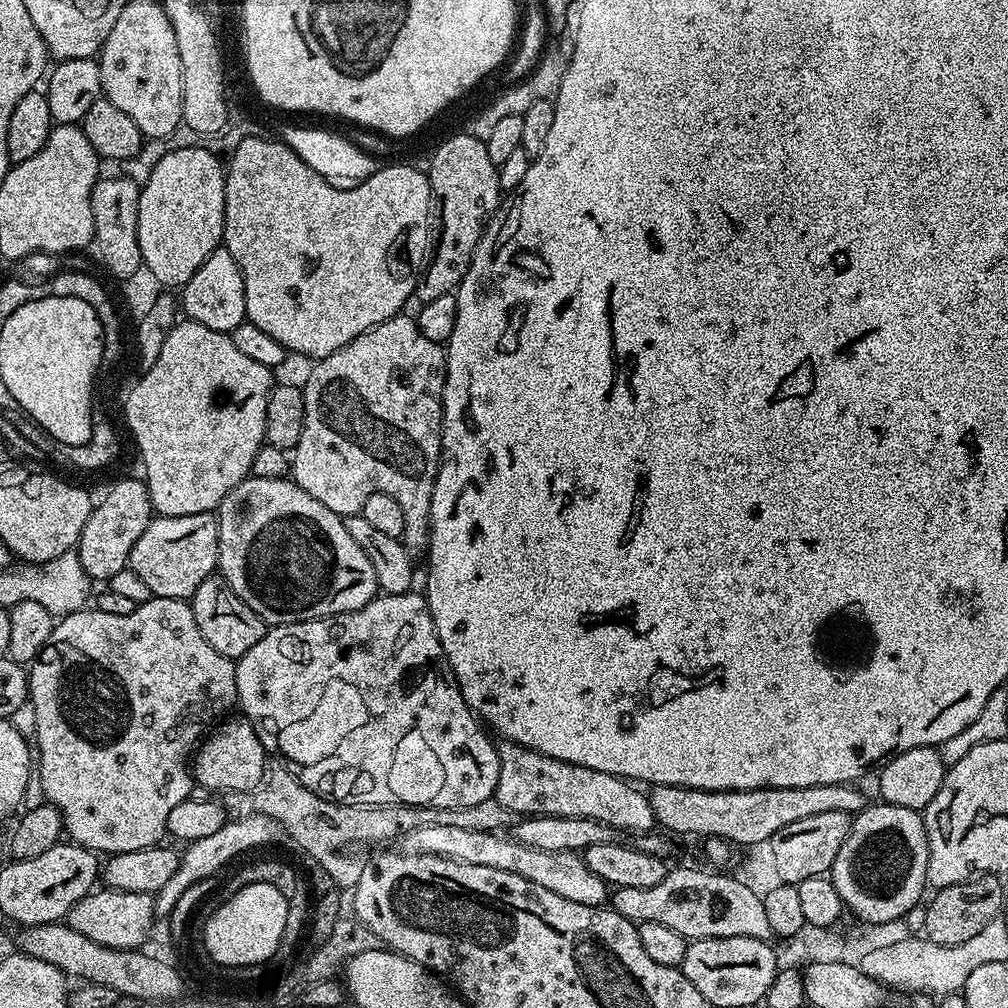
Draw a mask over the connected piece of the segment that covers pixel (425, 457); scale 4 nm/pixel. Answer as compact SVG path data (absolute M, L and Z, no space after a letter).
M401 314L391 316L386 322L374 326L369 332L363 332L358 338L354 338L346 346L342 346L334 354L324 357L315 365L308 384L303 385L304 401L306 402L306 418L304 419L304 429L302 438L298 446L290 456L290 476L296 484L310 494L310 498L318 498L322 506L334 510L341 518L355 516L360 513L366 498L370 494L385 492L390 494L390 498L395 498L402 505L402 514L406 514L406 530L403 534L403 541L409 552L413 554L423 553L428 547L428 532L432 528L430 518L430 502L434 494L434 482L440 469L440 453L442 451L442 425L444 418L444 379L446 378L446 366L448 358L445 349L441 345L430 342L422 330L418 330L415 319L411 315Z

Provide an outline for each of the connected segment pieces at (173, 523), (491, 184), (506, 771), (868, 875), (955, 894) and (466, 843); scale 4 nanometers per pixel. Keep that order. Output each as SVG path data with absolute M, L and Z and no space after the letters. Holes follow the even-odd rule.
M211 512L188 514L186 516L161 516L152 518L142 536L132 550L130 568L146 582L153 596L165 596L175 600L188 600L206 577L213 575L218 568L218 526L219 519Z
M460 130L457 136L442 141L437 146L436 153L431 153L430 168L426 175L432 187L432 195L438 201L438 239L435 241L434 251L425 267L423 277L416 285L414 296L420 304L434 302L434 298L442 298L442 294L453 294L459 288L462 278L466 278L470 270L474 250L478 250L478 242L484 236L488 221L497 215L496 207L500 204L500 196L502 197L498 166L490 162L490 154L484 141L469 136L464 130Z
M500 742L496 744L500 759L495 803L509 814L520 818L530 816L573 816L590 818L606 824L613 830L648 834L657 827L649 793L623 776L590 770L558 758L550 758L521 744ZM517 812L517 813L516 813Z
M869 803L867 808L852 816L846 842L842 842L842 850L838 850L838 856L834 858L830 875L845 909L853 912L857 921L865 924L888 923L892 919L907 917L928 884L928 835L923 815L902 806Z
M977 874L954 886L946 886L935 893L936 897L924 912L923 935L943 946L969 941L987 923L997 919L1004 908L1004 884L999 875Z
M431 824L405 832L402 837L402 848L406 852L417 852L427 856L445 856L447 860L457 860L463 864L494 866L494 870L510 870L510 874L518 874L522 878L538 882L538 886L546 886L546 890L554 890L554 894L586 906L599 908L609 899L609 885L592 873L580 852L536 850L534 846L526 846L514 838L508 837L507 840L500 835L504 834L497 834L492 830Z

